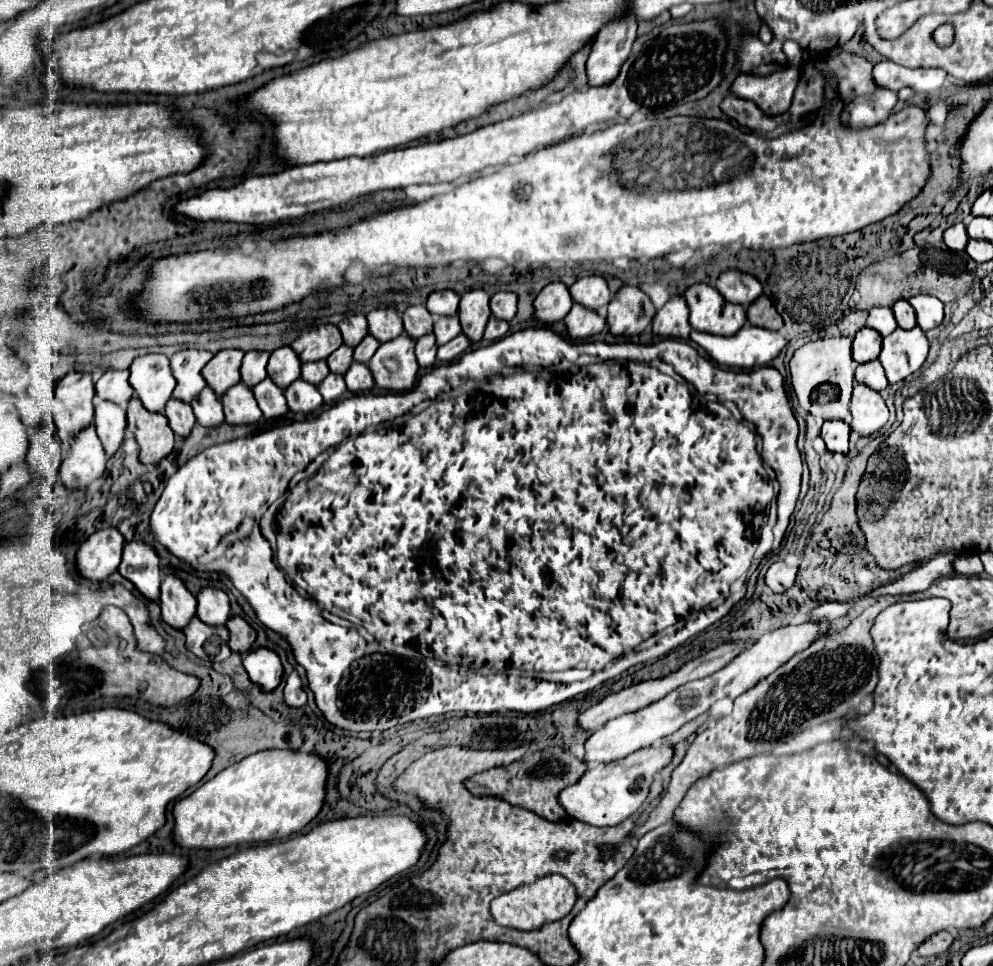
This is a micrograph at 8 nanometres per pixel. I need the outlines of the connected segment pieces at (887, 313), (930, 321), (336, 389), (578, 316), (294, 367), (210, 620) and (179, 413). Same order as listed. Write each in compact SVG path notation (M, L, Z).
M878 306L878 308L872 308L872 310L870 310L870 316L868 316L866 326L878 330L882 336L888 336L888 334L892 334L892 332L896 330L898 324L896 324L894 314L892 314L890 308Z
M920 294L920 296L914 296L908 300L916 312L916 320L918 320L918 326L928 332L936 326L942 324L942 318L944 318L944 304L934 298L934 296L928 296L928 294Z
M330 374L326 376L326 380L318 386L320 394L324 396L326 404L334 404L340 398L346 396L346 384L344 384L344 376L342 374Z
M574 304L572 310L568 312L568 316L564 318L566 322L566 330L570 334L570 338L588 338L594 334L600 334L606 320L600 318L596 312L582 308L580 304Z
M282 346L276 348L270 354L270 362L268 362L268 376L272 378L274 384L278 384L282 390L288 388L294 380L300 378L300 358L296 356L296 352L290 346Z
M204 588L198 594L196 616L208 626L224 626L230 618L230 604L226 592L220 588Z
M170 398L170 402L166 404L164 414L168 418L170 428L180 438L186 438L192 432L194 424L196 424L196 416L192 412L192 406L190 404L184 404L184 402L176 400L176 398Z

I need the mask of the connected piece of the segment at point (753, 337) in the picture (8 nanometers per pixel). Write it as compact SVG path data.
M750 324L740 328L740 332L736 332L734 336L712 336L712 334L706 334L706 332L692 330L690 340L696 342L700 348L704 348L712 360L716 360L722 366L730 366L730 368L764 366L770 360L774 360L782 352L782 348L786 346L786 340L778 332L766 330L766 328L756 328L756 326L750 326Z

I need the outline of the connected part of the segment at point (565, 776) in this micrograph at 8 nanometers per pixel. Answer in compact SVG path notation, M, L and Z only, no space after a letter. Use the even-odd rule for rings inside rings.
M544 748L544 750L524 754L520 760L514 760L512 764L504 768L492 768L492 770L474 774L472 778L464 780L464 786L474 796L494 796L494 798L506 800L512 806L528 808L546 820L562 820L566 818L566 812L558 804L558 792L566 786L576 784L578 778L584 774L584 770L586 770L586 764L580 758L564 752L562 748Z

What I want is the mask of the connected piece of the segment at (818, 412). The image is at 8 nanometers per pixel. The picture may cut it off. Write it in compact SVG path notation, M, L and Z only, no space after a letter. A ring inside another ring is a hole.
M822 338L816 342L808 342L802 348L798 348L790 360L790 372L792 372L792 386L800 400L800 406L810 412L812 416L820 416L822 420L844 420L850 422L850 396L852 396L852 384L854 384L854 368L856 362L852 360L852 340L850 338ZM828 370L828 374L824 372ZM818 384L834 384L840 388L838 404L816 404L810 400L812 392ZM846 402L846 404L842 404ZM844 406L844 408L840 408Z

